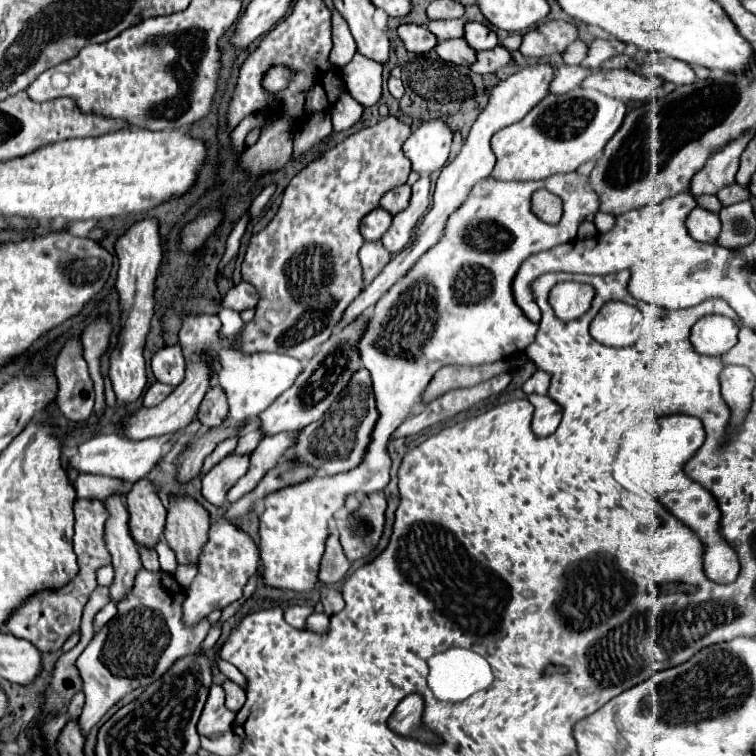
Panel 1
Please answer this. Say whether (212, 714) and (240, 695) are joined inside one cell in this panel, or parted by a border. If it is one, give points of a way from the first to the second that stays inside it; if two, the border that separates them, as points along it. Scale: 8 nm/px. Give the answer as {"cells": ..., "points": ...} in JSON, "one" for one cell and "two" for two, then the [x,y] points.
{"cells":"two","points":[[222,685],[225,690],[226,708],[236,713]]}

